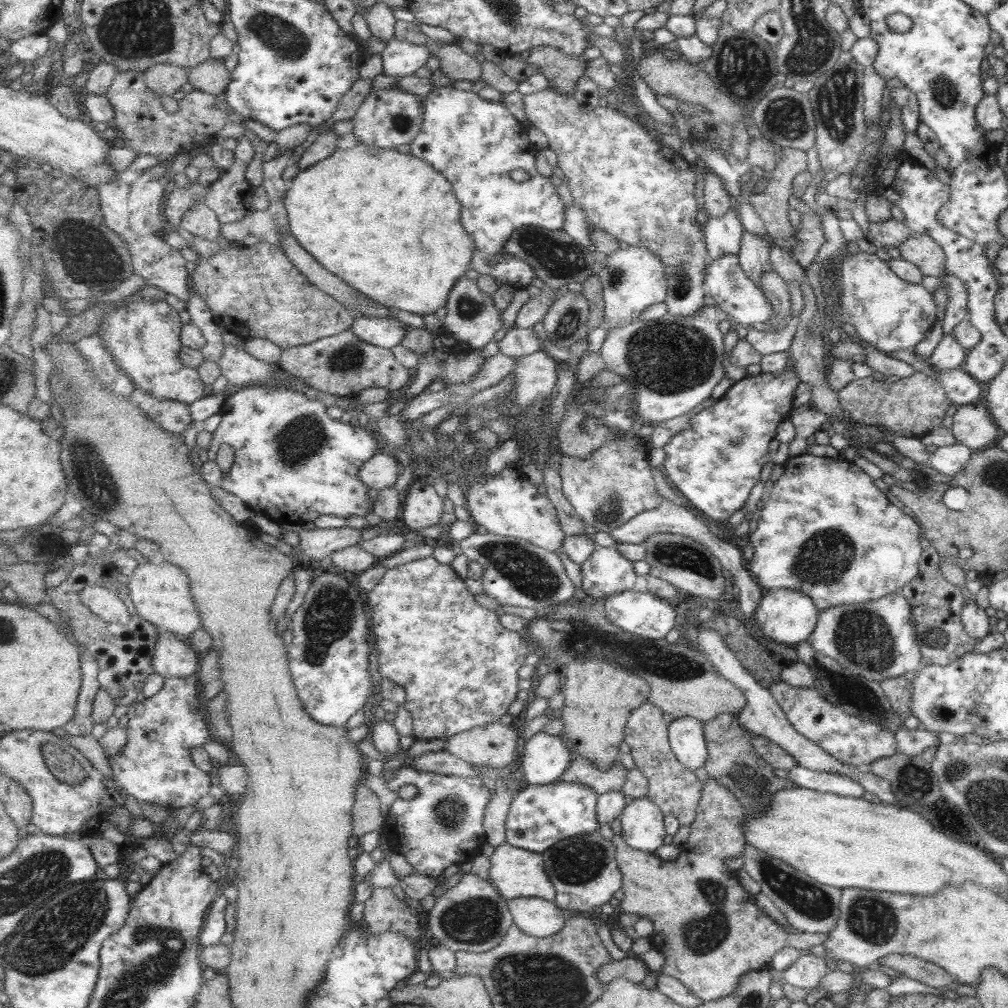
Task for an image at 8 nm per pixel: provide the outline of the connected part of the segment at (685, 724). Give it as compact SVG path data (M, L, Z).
M685 715L674 719L669 731L670 745L678 759L690 769L704 768L709 756L704 723L697 717Z

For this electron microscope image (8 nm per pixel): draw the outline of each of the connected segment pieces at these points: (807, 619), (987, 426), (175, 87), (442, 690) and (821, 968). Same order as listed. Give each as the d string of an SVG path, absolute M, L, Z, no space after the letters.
M789 589L764 590L756 605L753 612L753 619L757 623L756 634L779 644L794 646L809 638L818 618L817 609L810 597Z
M983 399L959 405L952 415L950 429L956 442L972 451L992 446L1001 434Z
M155 64L144 71L147 85L158 95L173 96L189 83L190 70L173 64Z
M435 557L415 560L405 565L400 565L395 568L387 569L385 576L381 578L381 582L377 587L367 593L368 596L368 611L371 612L371 631L375 633L375 648L378 653L378 670L382 679L386 677L393 680L393 683L405 689L407 698L406 703L411 711L411 716L414 718L414 731L416 739L429 740L431 738L441 739L446 741L450 736L459 734L460 732L467 732L483 726L497 722L503 714L507 714L509 706L517 701L517 694L519 694L519 669L525 665L527 660L532 658L530 645L526 643L523 638L523 632L511 632L507 628L501 626L499 616L495 614L494 609L487 610L481 604L475 602L473 594L467 590L465 582L459 578L459 574L449 566L449 564L442 564Z
M812 953L799 955L793 964L780 972L780 978L791 986L811 989L817 986L831 967L832 965L823 957Z

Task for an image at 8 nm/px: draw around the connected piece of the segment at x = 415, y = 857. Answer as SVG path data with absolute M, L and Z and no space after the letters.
M411 764L399 767L396 777L387 781L391 791L397 791L405 784L412 784L418 789L415 797L409 800L397 798L387 813L387 823L383 826L383 835L392 852L403 854L413 865L416 873L429 876L442 876L453 864L467 867L475 858L481 856L481 848L486 844L486 825L484 819L490 800L491 790L479 777L445 775L435 772L423 772Z

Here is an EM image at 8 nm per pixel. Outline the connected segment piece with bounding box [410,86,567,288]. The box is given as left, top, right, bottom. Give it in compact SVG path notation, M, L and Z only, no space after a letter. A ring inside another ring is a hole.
M453 86L435 88L429 93L424 100L424 113L426 119L422 132L411 142L410 153L433 164L454 185L455 194L463 206L462 225L471 232L471 236L475 236L475 244L477 244L471 269L480 274L491 275L500 284L517 284L519 288L531 284L536 277L533 267L525 260L512 254L505 254L505 246L513 232L523 226L564 230L567 207L549 177L539 174L535 166L537 148L529 140L528 130L502 103L485 100L475 92L465 92ZM517 168L527 172L529 178L521 182L513 180L511 170L517 170ZM489 258L498 259L496 263L489 264Z

